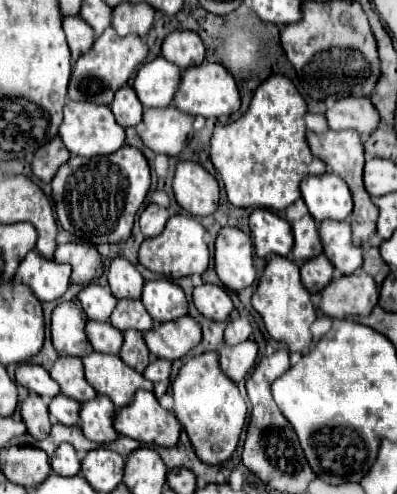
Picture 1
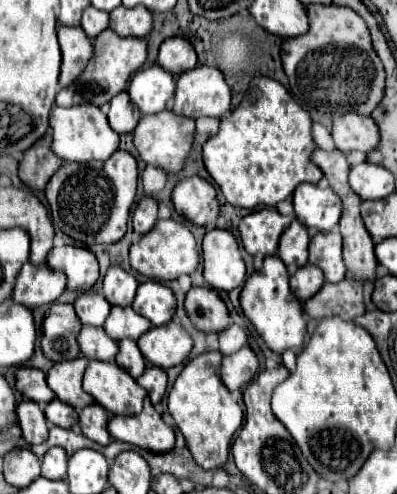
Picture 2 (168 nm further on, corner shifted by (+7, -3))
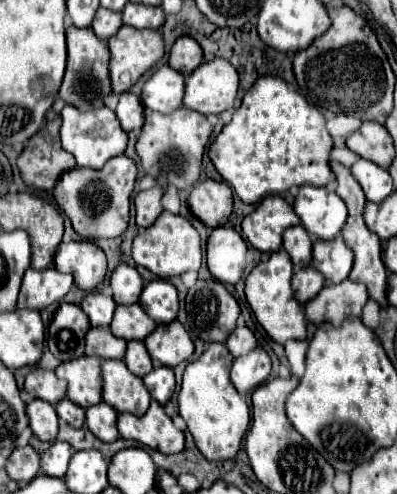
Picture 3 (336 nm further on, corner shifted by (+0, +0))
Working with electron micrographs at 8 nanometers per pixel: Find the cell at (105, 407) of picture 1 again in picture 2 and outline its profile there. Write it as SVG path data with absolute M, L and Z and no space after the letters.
M92 404L92 406L86 406L82 412L80 412L80 428L82 428L82 434L102 446L110 444L110 434L106 430L106 424L108 424L108 412L98 406L98 404Z

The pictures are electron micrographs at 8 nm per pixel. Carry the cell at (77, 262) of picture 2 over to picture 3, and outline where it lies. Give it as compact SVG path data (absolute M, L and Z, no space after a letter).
M69 241L59 245L55 267L63 273L71 273L79 289L93 291L105 279L107 259L93 241Z

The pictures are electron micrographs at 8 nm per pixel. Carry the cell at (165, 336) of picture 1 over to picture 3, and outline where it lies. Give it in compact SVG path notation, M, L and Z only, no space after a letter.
M179 321L157 325L145 339L145 347L153 359L171 369L193 355L193 341Z

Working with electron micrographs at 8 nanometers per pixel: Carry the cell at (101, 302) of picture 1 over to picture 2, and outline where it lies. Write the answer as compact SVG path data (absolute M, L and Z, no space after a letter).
M82 292L74 302L76 314L82 320L82 324L88 326L102 326L106 316L110 314L110 304L102 294L96 292Z

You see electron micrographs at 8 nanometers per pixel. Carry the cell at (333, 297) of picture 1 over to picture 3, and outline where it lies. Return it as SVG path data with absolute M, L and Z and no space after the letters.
M345 279L337 285L325 285L323 291L319 291L319 295L305 305L305 315L317 325L329 321L339 327L347 315L359 317L367 299L369 295L363 283L353 283Z

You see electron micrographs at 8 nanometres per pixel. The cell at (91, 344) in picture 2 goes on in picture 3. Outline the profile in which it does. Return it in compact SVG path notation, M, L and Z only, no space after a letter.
M91 327L87 333L87 355L97 355L103 359L121 359L125 355L125 343L123 339L115 337L109 327Z

